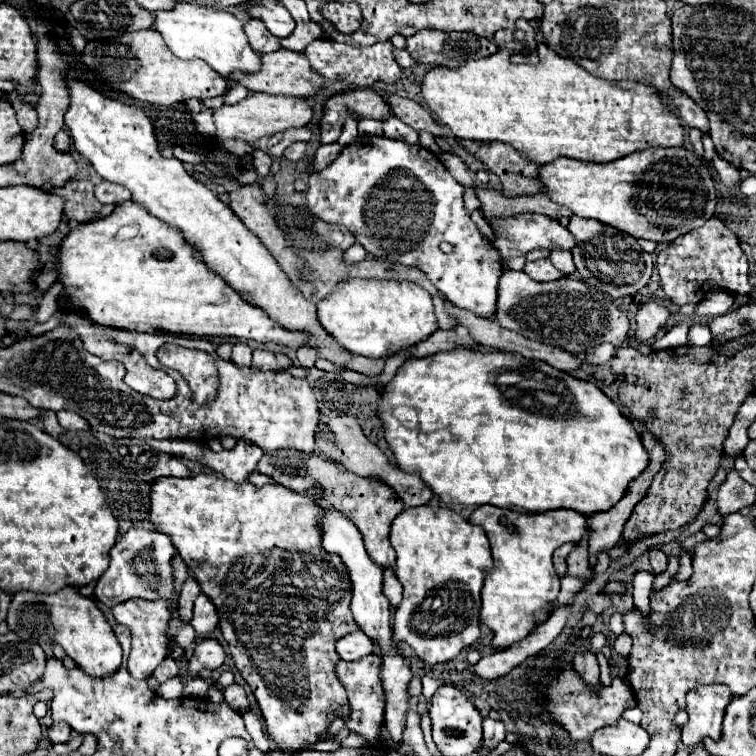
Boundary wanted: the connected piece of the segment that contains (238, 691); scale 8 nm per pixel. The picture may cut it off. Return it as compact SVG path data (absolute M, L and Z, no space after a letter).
M231 684L227 688L221 688L223 692L223 702L227 702L235 712L243 714L249 710L249 706L245 706L245 690L239 684Z

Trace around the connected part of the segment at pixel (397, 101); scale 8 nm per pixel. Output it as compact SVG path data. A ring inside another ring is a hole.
M385 96L389 100L389 106L393 108L393 114L403 120L405 124L409 124L413 130L417 132L431 132L437 138L447 138L451 136L449 128L445 128L443 124L439 124L437 120L433 120L433 116L423 110L417 102L401 98L401 96Z

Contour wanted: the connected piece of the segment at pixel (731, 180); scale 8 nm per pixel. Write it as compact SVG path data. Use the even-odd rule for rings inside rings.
M719 156L713 158L713 164L715 164L715 170L719 172L719 178L721 178L721 182L725 186L739 186L741 178L739 178L739 170L737 168L733 168L729 162L725 162Z

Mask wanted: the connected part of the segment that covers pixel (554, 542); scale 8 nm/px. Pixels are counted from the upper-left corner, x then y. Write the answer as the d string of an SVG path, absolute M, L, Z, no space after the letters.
M485 504L475 508L467 520L485 530L493 554L493 568L485 574L481 588L481 622L493 630L495 646L511 646L535 628L535 616L539 612L541 622L547 620L547 608L559 592L551 554L565 542L579 542L589 532L585 530L587 518L573 510L529 514Z

